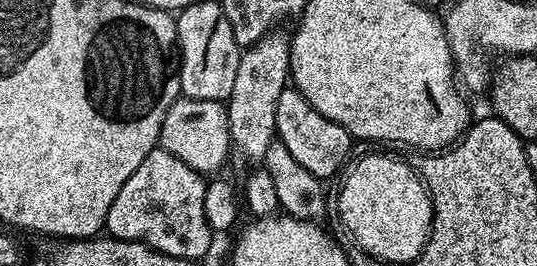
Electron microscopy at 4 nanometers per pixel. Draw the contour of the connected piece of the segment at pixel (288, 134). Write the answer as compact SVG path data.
M291 85L283 90L277 101L275 134L278 142L289 149L289 154L320 181L327 181L330 175L338 176L344 170L348 162L347 154L351 151L351 143L353 144L353 137L345 128L329 121L329 117L313 111L301 92Z

